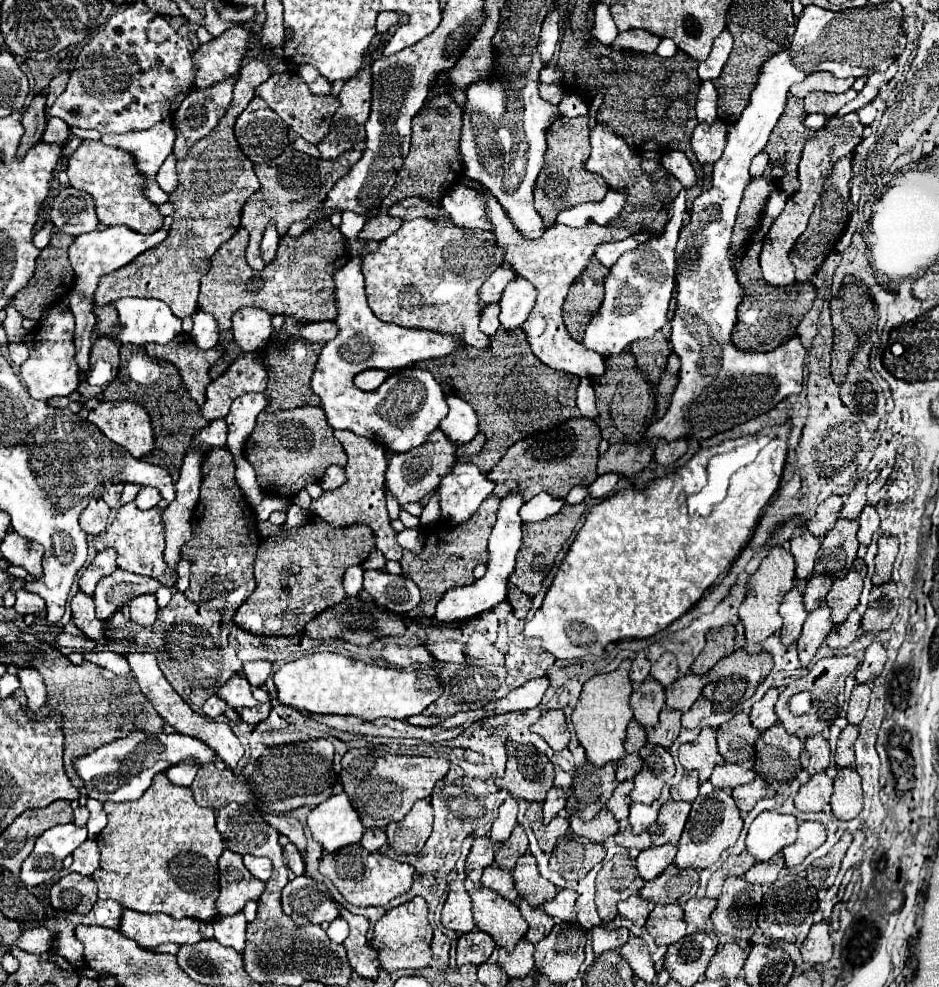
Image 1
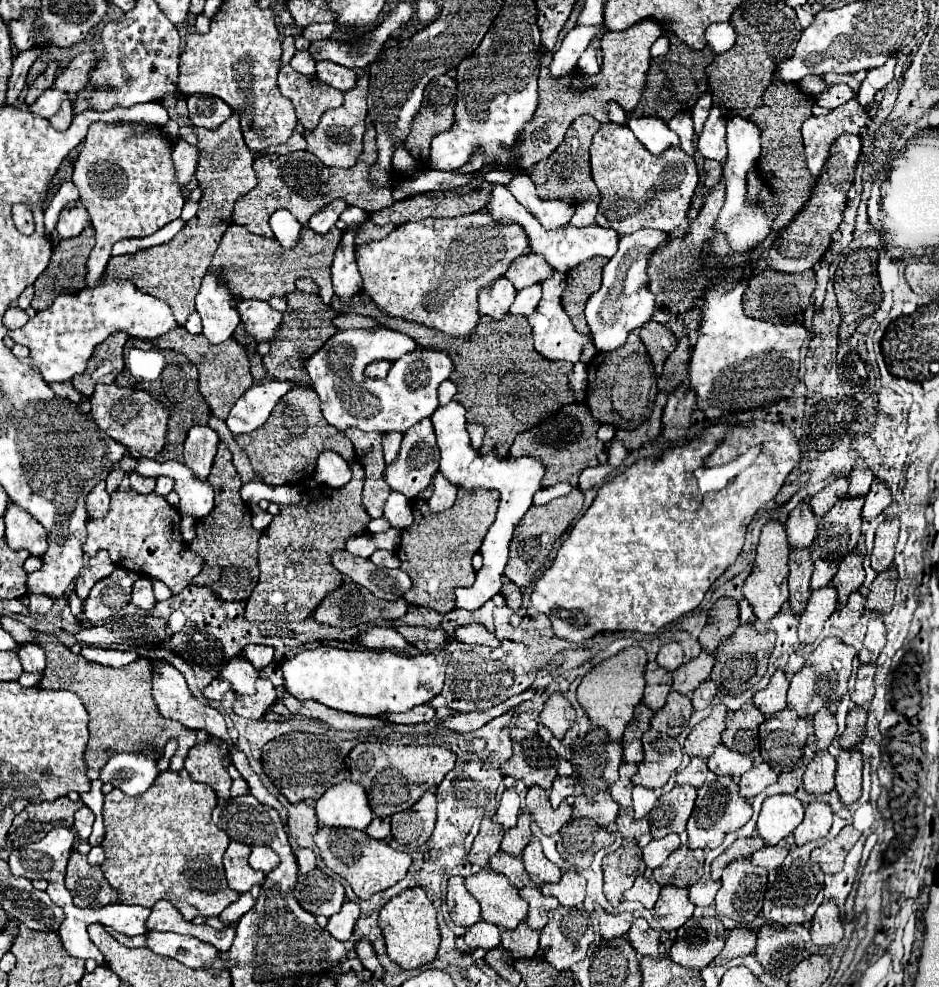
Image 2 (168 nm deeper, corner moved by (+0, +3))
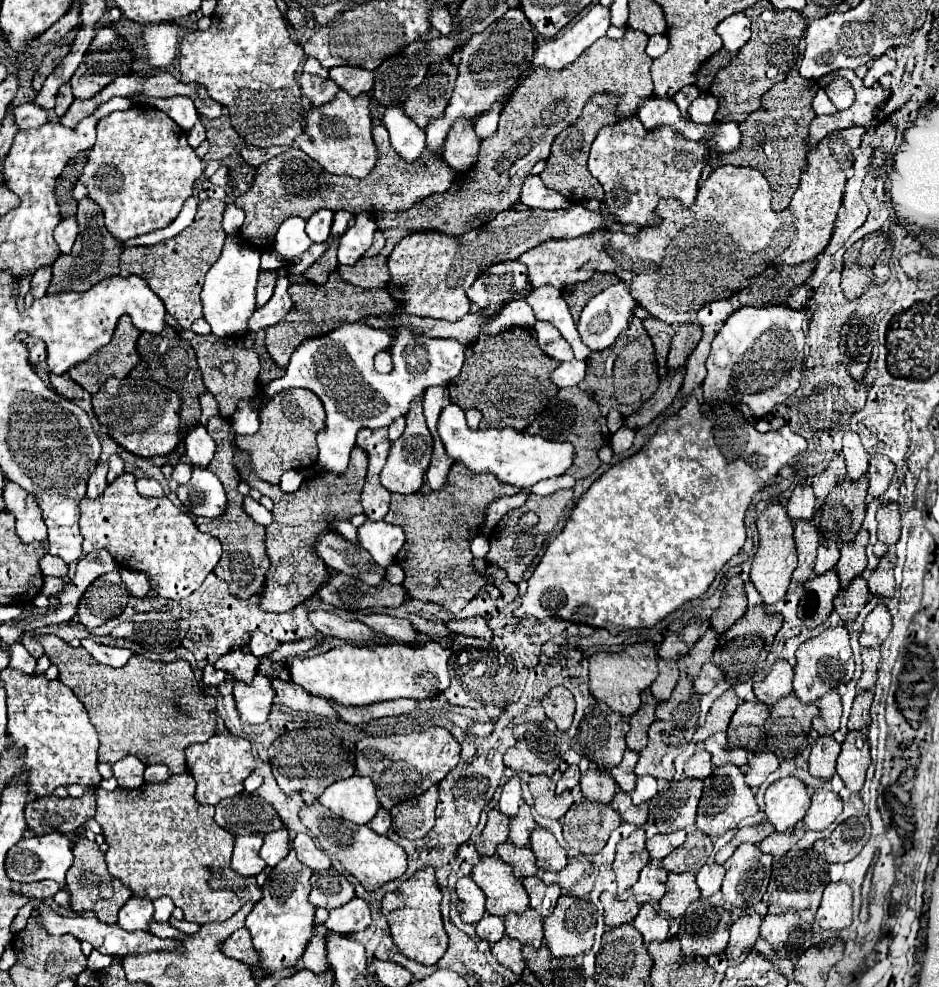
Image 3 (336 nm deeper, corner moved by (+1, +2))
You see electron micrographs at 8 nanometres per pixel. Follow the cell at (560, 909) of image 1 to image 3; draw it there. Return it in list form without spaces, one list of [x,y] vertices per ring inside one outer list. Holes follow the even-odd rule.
[[[570,860],[560,872],[542,872],[542,880],[546,884],[558,884],[562,894],[586,898],[592,890],[598,872],[588,860]]]

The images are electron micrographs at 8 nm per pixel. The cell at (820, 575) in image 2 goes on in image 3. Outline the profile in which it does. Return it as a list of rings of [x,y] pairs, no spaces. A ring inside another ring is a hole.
[[[822,540],[818,546],[818,556],[816,556],[816,566],[814,566],[814,574],[824,574],[828,570],[832,570],[838,562],[840,550],[836,544],[832,544],[830,540]]]

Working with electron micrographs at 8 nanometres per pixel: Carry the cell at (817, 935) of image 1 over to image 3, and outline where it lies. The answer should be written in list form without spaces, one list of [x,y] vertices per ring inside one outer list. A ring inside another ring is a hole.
[[[828,884],[814,920],[822,930],[844,930],[852,922],[852,888],[848,884]]]

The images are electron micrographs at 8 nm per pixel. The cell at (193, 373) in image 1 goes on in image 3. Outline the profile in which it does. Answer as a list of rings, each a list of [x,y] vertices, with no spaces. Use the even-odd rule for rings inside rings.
[[[180,330],[178,336],[186,342],[190,342],[190,346],[196,350],[198,356],[198,366],[202,370],[202,380],[208,388],[208,392],[216,398],[218,406],[220,406],[220,416],[230,420],[236,404],[240,398],[252,398],[258,392],[258,372],[260,372],[260,360],[258,354],[254,350],[246,350],[242,338],[238,336],[230,336],[228,340],[216,340],[216,336],[206,334],[194,334],[192,330]]]

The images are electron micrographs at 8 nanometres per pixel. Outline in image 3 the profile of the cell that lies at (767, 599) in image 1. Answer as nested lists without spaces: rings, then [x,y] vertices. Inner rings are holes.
[[[770,504],[762,514],[760,514],[760,550],[756,552],[752,560],[752,572],[750,572],[750,582],[754,588],[760,592],[764,604],[774,604],[784,598],[790,576],[796,568],[796,550],[794,550],[794,522],[788,520],[786,508],[780,504]]]

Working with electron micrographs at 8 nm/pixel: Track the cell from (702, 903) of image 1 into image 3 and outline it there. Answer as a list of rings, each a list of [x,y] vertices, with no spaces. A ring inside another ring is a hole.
[[[710,858],[696,874],[696,884],[698,884],[698,890],[702,894],[702,898],[708,898],[712,894],[716,894],[720,890],[720,884],[722,884],[722,878],[724,878],[724,866],[718,866],[714,864],[714,860]]]

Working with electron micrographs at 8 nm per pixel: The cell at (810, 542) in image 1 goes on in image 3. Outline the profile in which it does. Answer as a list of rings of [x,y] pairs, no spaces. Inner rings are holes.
[[[802,480],[794,488],[794,492],[792,492],[790,500],[788,500],[788,506],[786,506],[788,516],[794,522],[796,520],[810,522],[814,518],[814,506],[816,506],[816,498],[814,498],[814,492],[812,492],[812,486],[810,486],[810,482]]]

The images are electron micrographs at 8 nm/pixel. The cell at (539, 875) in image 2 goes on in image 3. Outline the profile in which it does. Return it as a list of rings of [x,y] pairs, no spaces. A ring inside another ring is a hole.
[[[534,828],[530,848],[536,856],[536,866],[548,872],[560,872],[566,866],[566,852],[558,846],[554,834],[546,828]]]

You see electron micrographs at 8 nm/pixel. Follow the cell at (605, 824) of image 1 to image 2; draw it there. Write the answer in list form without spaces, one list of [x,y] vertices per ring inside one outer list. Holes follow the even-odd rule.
[[[599,791],[593,795],[593,801],[587,799],[587,795],[577,795],[575,797],[575,805],[577,815],[583,819],[591,819],[597,825],[607,827],[609,823],[615,821],[617,813],[619,813],[619,805],[613,801],[613,797],[609,795],[609,791]]]

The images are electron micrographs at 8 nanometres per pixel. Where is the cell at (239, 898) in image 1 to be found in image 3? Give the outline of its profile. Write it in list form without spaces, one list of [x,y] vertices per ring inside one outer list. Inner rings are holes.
[[[238,836],[232,852],[230,868],[240,876],[258,876],[266,864],[258,856],[262,846],[262,836]]]

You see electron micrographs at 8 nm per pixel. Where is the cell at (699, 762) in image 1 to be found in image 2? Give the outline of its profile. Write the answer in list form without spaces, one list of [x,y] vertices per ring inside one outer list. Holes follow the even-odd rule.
[[[715,705],[711,715],[691,729],[685,739],[685,751],[689,753],[689,757],[709,759],[709,755],[713,755],[713,749],[721,743],[727,711],[729,709],[725,705]]]

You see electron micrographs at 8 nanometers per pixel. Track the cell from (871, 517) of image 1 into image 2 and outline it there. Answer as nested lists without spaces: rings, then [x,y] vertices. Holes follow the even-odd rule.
[[[875,479],[873,481],[873,487],[869,489],[869,493],[865,495],[865,507],[863,507],[863,519],[871,521],[875,519],[885,507],[889,507],[891,503],[891,491],[889,491],[889,485]]]

